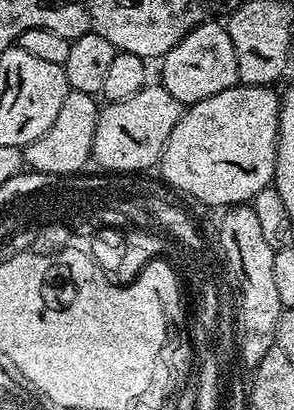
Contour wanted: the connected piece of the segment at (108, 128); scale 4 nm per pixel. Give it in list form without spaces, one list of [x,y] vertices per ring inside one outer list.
[[[152,82],[138,94],[133,94],[131,98],[122,98],[122,102],[108,102],[100,108],[100,117],[94,130],[94,146],[92,147],[92,160],[100,163],[105,173],[108,174],[139,174],[143,168],[148,168],[157,163],[166,146],[166,138],[170,138],[170,130],[178,126],[182,106],[170,90],[166,90],[159,83]]]

